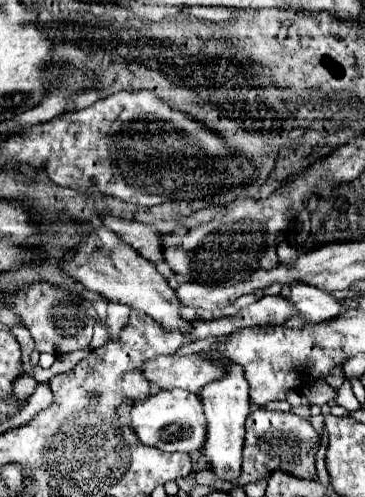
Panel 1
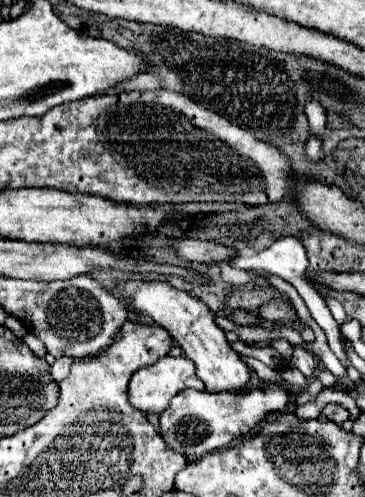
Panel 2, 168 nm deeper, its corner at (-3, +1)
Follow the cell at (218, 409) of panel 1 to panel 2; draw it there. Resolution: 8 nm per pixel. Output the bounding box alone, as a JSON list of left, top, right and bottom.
[118,280,252,392]

